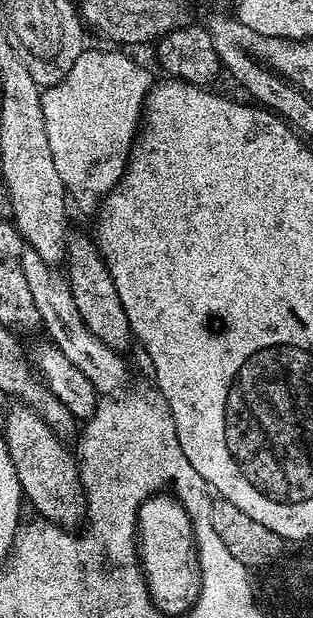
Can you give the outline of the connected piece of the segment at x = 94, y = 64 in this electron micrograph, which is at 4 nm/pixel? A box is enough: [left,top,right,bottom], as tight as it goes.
[46,49,150,211]

